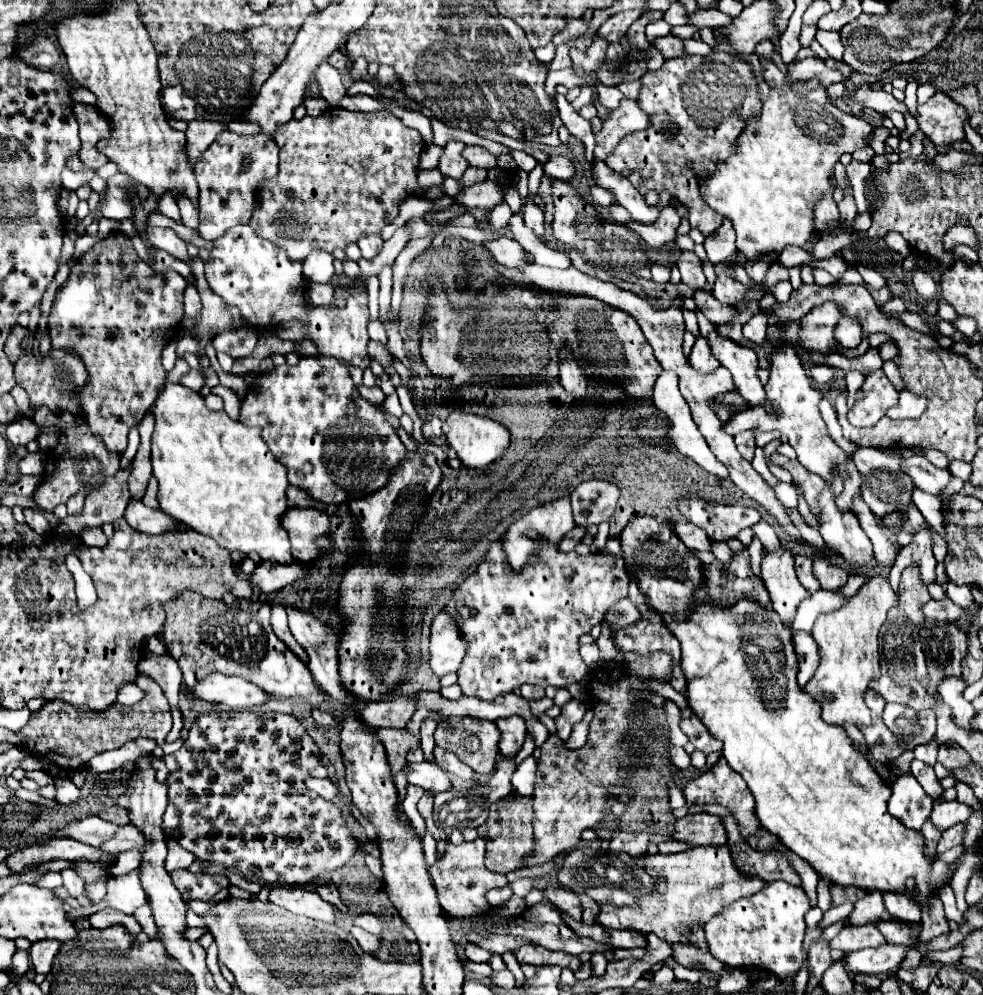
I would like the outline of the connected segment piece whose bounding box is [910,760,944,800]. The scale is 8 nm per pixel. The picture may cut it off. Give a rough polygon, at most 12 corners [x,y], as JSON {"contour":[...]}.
{"contour":[[912,760],[910,770],[934,800],[944,792],[932,766]]}

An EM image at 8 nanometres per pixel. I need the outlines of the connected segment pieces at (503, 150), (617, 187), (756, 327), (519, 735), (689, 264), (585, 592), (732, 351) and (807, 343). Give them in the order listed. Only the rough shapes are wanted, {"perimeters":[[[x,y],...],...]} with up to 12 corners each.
{"perimeters":[[[500,144],[500,156],[511,154],[520,169],[530,172],[538,163],[523,151]],[[594,160],[594,182],[616,196],[636,222],[650,224],[658,206],[604,162]],[[754,314],[742,328],[744,338],[764,344],[766,314]],[[520,716],[496,720],[502,738],[500,754],[516,756],[522,748],[526,724]],[[680,252],[682,282],[704,288],[706,276],[696,254]],[[500,542],[442,610],[462,694],[580,682],[622,558]],[[710,332],[712,354],[730,370],[750,406],[766,400],[758,356],[750,346]],[[836,302],[814,306],[802,318],[804,348],[840,352],[834,338],[842,310]]]}

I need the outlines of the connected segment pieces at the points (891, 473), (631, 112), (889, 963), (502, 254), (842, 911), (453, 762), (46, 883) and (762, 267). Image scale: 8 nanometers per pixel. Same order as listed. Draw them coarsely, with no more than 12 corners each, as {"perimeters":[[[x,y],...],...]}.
{"perimeters":[[[858,448],[862,498],[878,518],[914,504],[898,450]],[[624,98],[602,120],[596,158],[606,160],[628,132],[652,126],[650,116]],[[884,944],[846,954],[848,972],[870,976],[900,966],[910,946]],[[512,238],[484,242],[504,268],[530,264],[526,250]],[[851,902],[830,908],[823,914],[820,928],[824,930],[852,912]],[[435,746],[435,763],[444,771],[472,780],[474,771],[455,754]],[[46,872],[36,886],[56,888],[62,884],[60,872]],[[746,262],[748,276],[762,284],[768,262]]]}

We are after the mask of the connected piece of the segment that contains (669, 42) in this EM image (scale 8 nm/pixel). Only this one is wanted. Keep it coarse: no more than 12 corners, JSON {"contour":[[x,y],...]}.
{"contour":[[678,36],[656,38],[652,46],[664,60],[684,56],[684,40]]}

